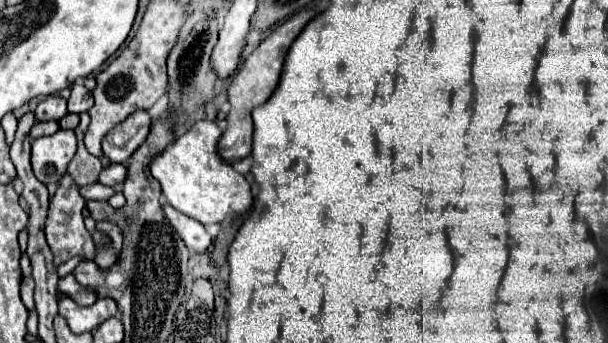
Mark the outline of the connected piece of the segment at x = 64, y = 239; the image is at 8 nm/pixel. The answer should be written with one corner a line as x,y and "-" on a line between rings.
65,174
55,196
51,198
49,216
45,222
45,236
47,236
47,244
53,252
55,268
59,268
63,262
67,262
73,256
83,256
85,261
91,261
95,257
93,238
89,236
89,232
85,230
85,224
83,224
83,208
85,208
85,198
79,194
79,188
75,186
75,182

